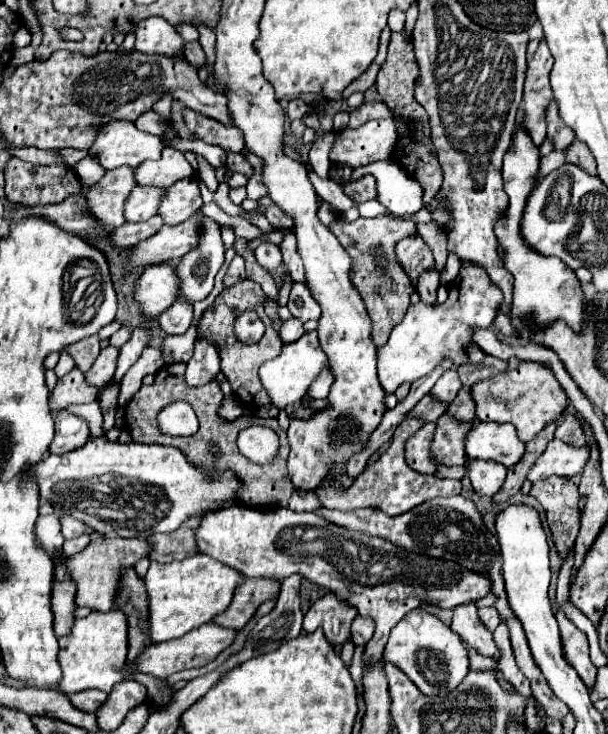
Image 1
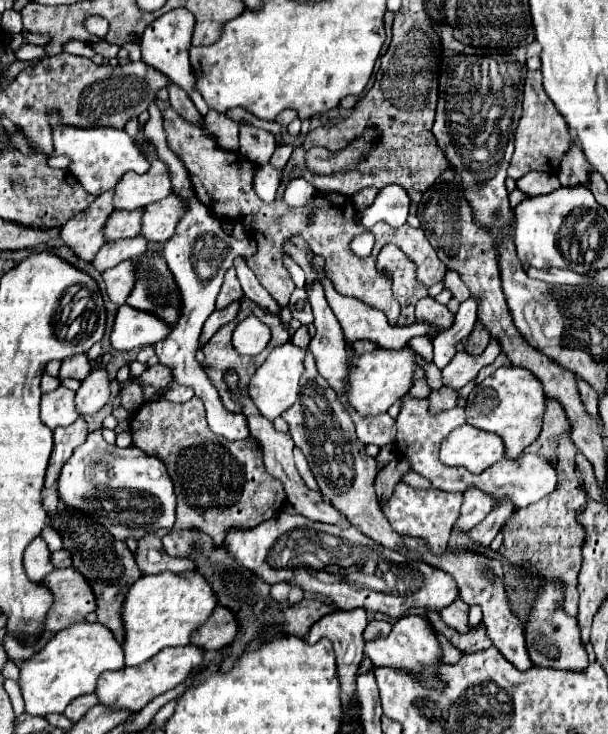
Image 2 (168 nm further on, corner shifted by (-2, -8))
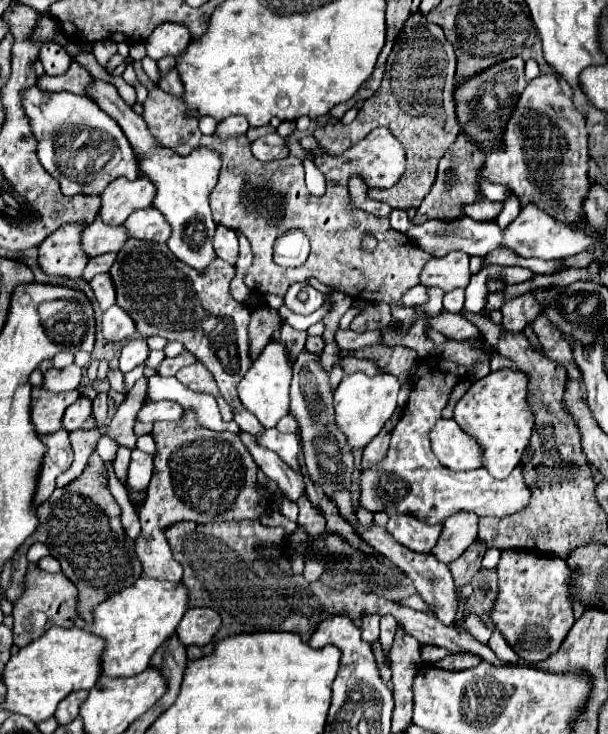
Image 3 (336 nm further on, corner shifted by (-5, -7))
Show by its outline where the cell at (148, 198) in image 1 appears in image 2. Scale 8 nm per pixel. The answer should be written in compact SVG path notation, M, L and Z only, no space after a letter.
M144 209L114 211L114 213L110 213L110 217L106 219L106 225L104 225L104 237L106 237L106 241L126 239L126 237L138 235L140 233L142 211Z

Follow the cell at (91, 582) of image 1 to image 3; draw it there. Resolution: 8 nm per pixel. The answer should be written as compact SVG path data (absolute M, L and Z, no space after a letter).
M29 564L27 578L25 578L25 592L23 596L13 604L13 642L23 648L29 642L37 640L49 626L73 626L77 612L77 586L67 580L65 574L47 574L37 568L37 564Z

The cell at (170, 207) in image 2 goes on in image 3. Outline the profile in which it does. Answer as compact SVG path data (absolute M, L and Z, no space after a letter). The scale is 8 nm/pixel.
M155 206L133 212L129 220L123 222L131 238L147 240L147 242L167 242L171 236L171 226Z

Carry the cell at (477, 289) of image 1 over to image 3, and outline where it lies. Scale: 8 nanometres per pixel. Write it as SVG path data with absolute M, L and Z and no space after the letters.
M363 372L347 374L335 390L335 422L341 426L343 434L347 436L353 448L365 448L373 436L385 426L391 414L397 408L397 392L399 392L399 378L389 372L379 372L375 376L367 376Z

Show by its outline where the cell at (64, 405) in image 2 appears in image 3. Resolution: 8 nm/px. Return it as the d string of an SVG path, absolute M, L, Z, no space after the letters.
M45 388L33 390L31 416L39 434L51 434L61 428L65 410L79 398L77 390L71 392L47 392Z

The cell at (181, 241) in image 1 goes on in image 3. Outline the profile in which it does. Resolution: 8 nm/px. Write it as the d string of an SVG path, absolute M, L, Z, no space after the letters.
M101 274L101 276L95 276L91 280L91 288L95 292L95 298L99 300L101 308L107 310L111 308L115 302L117 302L117 292L115 292L115 284L113 284L113 278L109 274Z

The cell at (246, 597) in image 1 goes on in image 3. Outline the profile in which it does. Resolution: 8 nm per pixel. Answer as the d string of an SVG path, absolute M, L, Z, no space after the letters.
M189 608L181 624L177 626L177 636L185 646L189 644L205 646L213 640L219 628L221 628L219 612L211 608Z

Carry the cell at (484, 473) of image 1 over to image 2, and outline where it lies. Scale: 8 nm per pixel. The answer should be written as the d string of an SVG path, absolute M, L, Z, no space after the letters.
M470 487L464 493L464 503L460 507L460 515L454 529L460 533L472 531L492 511L492 507L494 507L494 501L490 501L490 495L482 493L476 487Z

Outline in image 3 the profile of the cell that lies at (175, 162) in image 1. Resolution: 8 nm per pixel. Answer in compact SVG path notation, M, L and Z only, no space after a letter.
M125 176L113 180L101 194L101 218L107 224L123 224L135 210L149 208L155 200L157 188L147 178L127 180Z

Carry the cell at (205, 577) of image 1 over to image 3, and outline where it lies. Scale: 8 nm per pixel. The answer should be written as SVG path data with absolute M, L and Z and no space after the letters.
M141 576L133 586L111 594L93 610L95 622L91 632L107 640L107 650L103 652L103 674L127 678L143 672L159 646L165 646L173 636L189 608L189 590L183 582L153 580Z

